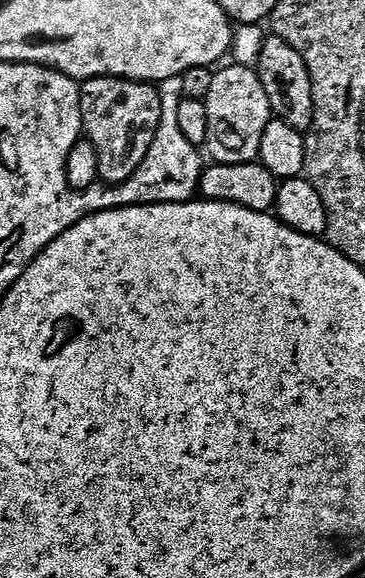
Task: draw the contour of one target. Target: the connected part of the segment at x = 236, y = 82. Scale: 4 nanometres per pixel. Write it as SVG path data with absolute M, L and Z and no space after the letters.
M223 67L215 71L207 107L207 151L215 163L253 163L260 158L262 137L273 120L271 102L259 80L258 70Z

